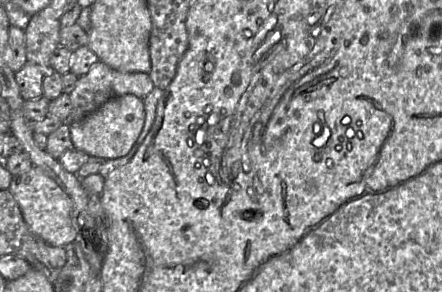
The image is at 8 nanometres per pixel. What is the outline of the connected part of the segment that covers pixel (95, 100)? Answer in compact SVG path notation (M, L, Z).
M98 61L85 75L78 78L75 88L69 94L71 111L66 123L71 124L81 121L114 97L133 94L143 100L154 88L155 85L147 73L123 73L111 68L102 61Z

